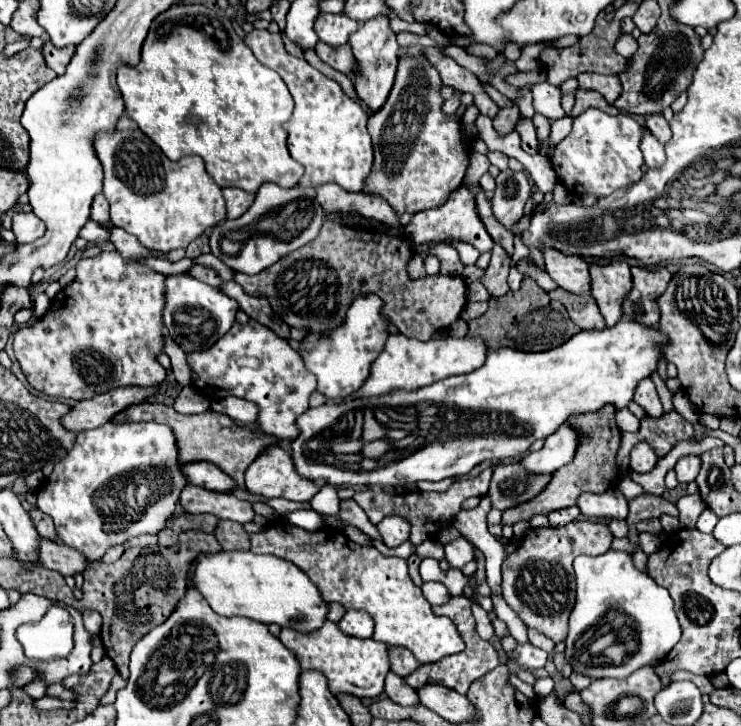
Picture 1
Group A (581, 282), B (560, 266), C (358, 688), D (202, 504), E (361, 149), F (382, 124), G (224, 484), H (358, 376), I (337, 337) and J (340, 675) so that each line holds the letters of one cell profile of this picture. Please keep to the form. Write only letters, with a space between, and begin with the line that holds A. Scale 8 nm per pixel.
A B
C J
D
E
F
G
H I

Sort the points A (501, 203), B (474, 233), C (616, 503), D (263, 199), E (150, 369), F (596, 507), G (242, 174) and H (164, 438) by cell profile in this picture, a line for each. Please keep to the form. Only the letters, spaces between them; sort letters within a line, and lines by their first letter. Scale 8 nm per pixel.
A
B
C F
D
E
G
H

